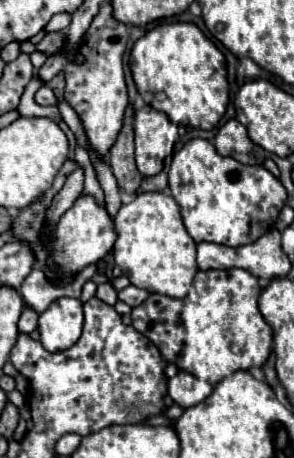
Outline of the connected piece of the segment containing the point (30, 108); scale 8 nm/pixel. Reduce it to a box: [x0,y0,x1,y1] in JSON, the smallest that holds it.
[18,78,60,120]

